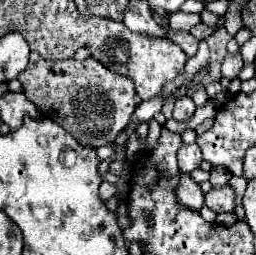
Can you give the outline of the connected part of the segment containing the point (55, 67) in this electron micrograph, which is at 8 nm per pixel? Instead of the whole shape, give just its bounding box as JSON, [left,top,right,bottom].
[19,53,141,147]

